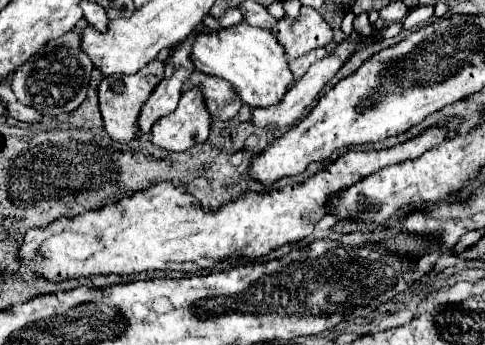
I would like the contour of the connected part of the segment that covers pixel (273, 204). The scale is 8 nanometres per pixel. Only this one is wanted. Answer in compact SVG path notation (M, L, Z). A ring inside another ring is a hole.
M448 119L440 121L438 125L430 127L428 131L420 133L414 139L408 139L392 149L382 151L350 151L344 153L338 161L330 163L324 171L316 173L308 181L286 187L286 189L272 189L268 193L244 193L238 201L224 205L214 213L206 213L194 195L188 193L186 185L174 185L170 181L158 183L146 191L138 191L122 201L104 205L102 209L84 211L76 217L60 217L46 227L34 227L26 233L24 243L18 249L18 273L34 275L34 279L46 279L50 283L60 283L66 279L78 277L92 277L92 275L130 275L142 271L180 271L180 273L196 273L202 269L214 269L216 263L224 259L240 259L240 257L262 257L268 255L272 249L282 247L284 243L294 243L308 237L314 225L326 215L324 203L330 193L338 193L348 185L380 171L384 165L400 163L406 159L414 159L424 151L440 145L446 137L448 129L456 129L458 121Z

